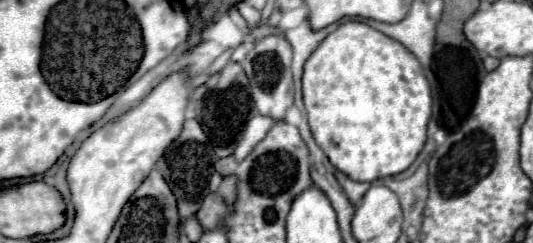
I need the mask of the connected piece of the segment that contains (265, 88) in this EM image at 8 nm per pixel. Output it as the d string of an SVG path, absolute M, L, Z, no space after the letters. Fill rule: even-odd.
M266 36L260 42L256 42L252 50L246 54L242 66L250 80L252 100L254 100L258 114L274 118L274 120L284 120L286 110L294 104L290 62L292 62L292 46L288 44L284 36Z

